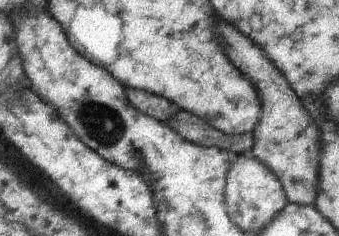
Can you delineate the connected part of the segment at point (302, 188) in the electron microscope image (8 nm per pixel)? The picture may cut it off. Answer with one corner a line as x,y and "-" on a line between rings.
218,17
218,38
231,63
251,80
262,101
262,116
252,131
253,145
250,154
264,163
281,182
288,203
311,206
315,201
319,181
318,165
320,138
318,127
303,107
297,94
289,87
283,74
249,37
234,25

